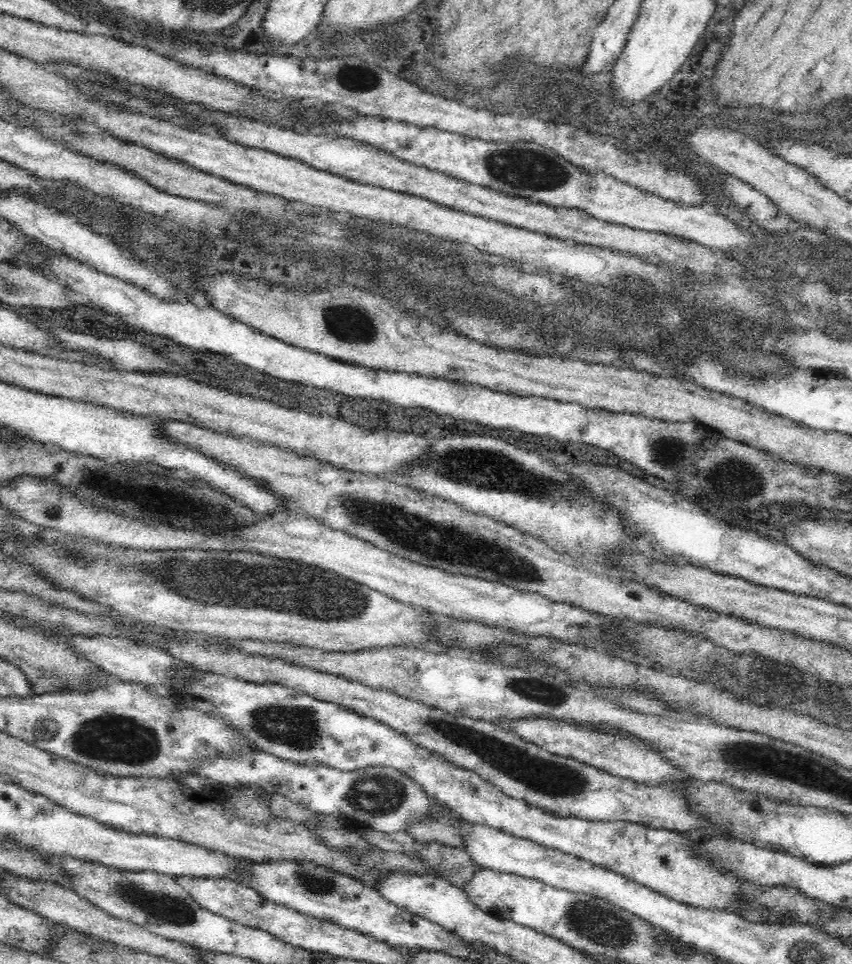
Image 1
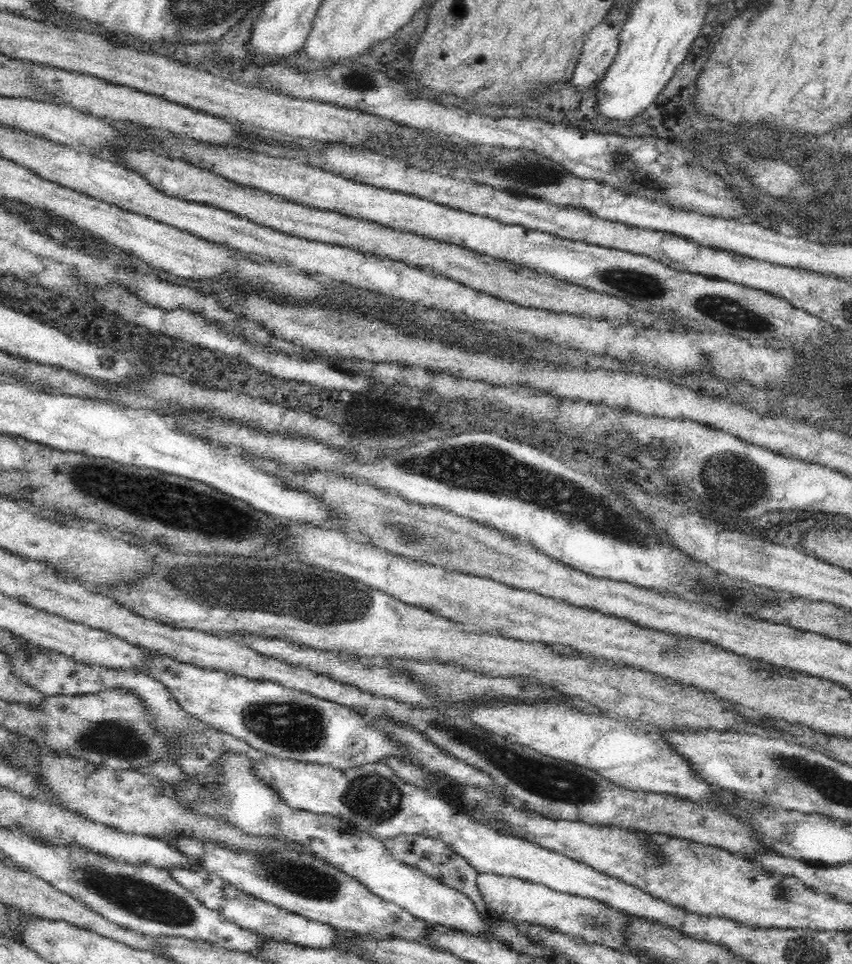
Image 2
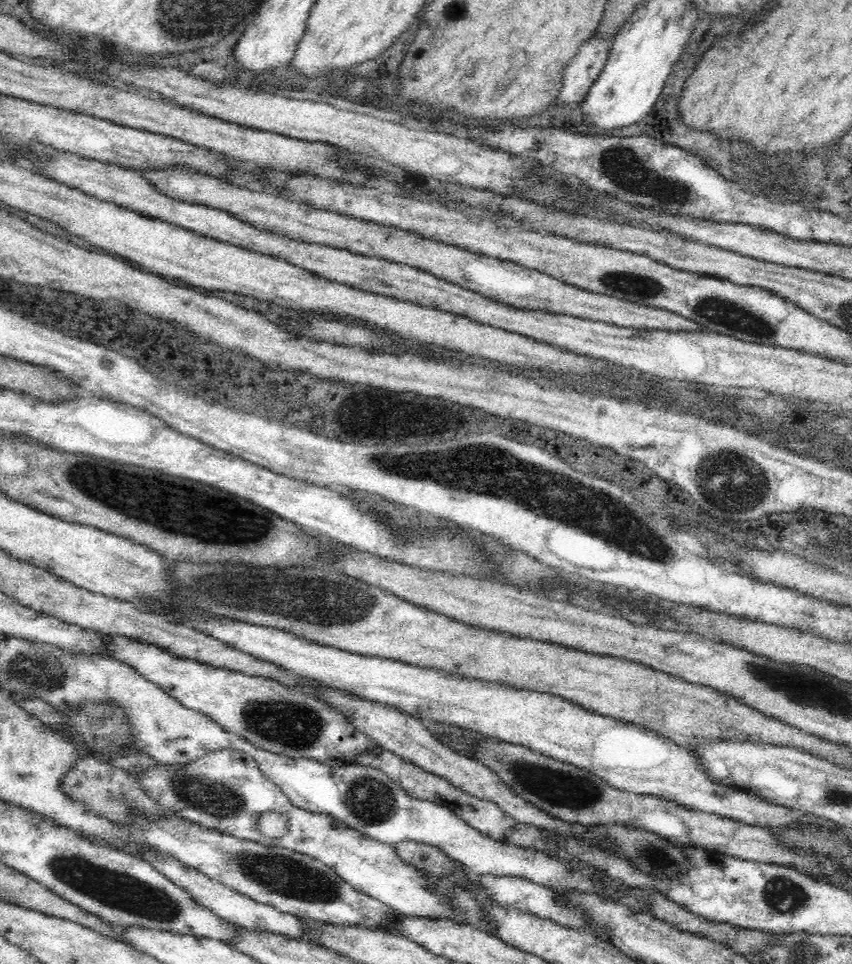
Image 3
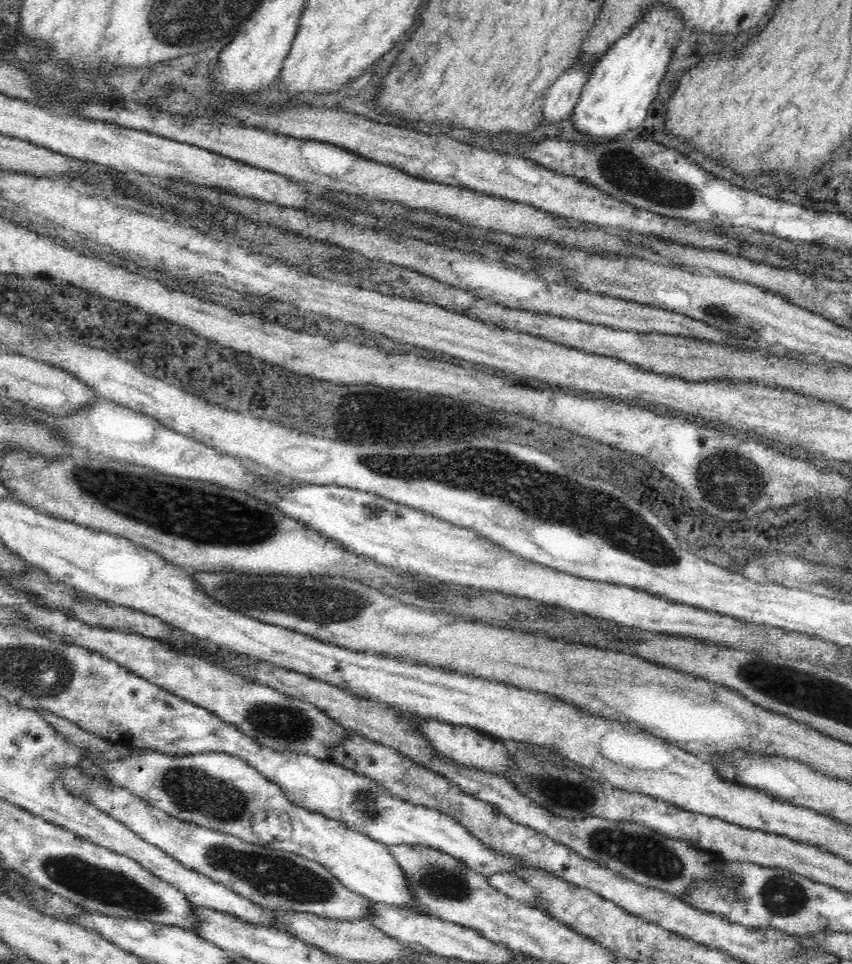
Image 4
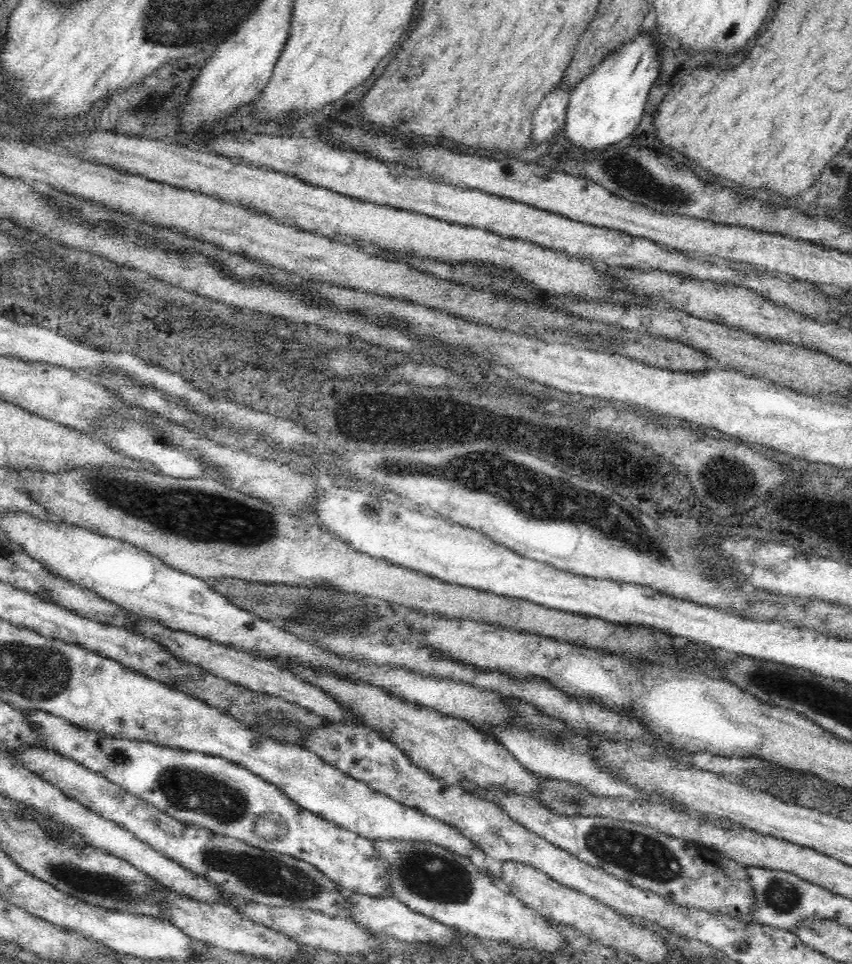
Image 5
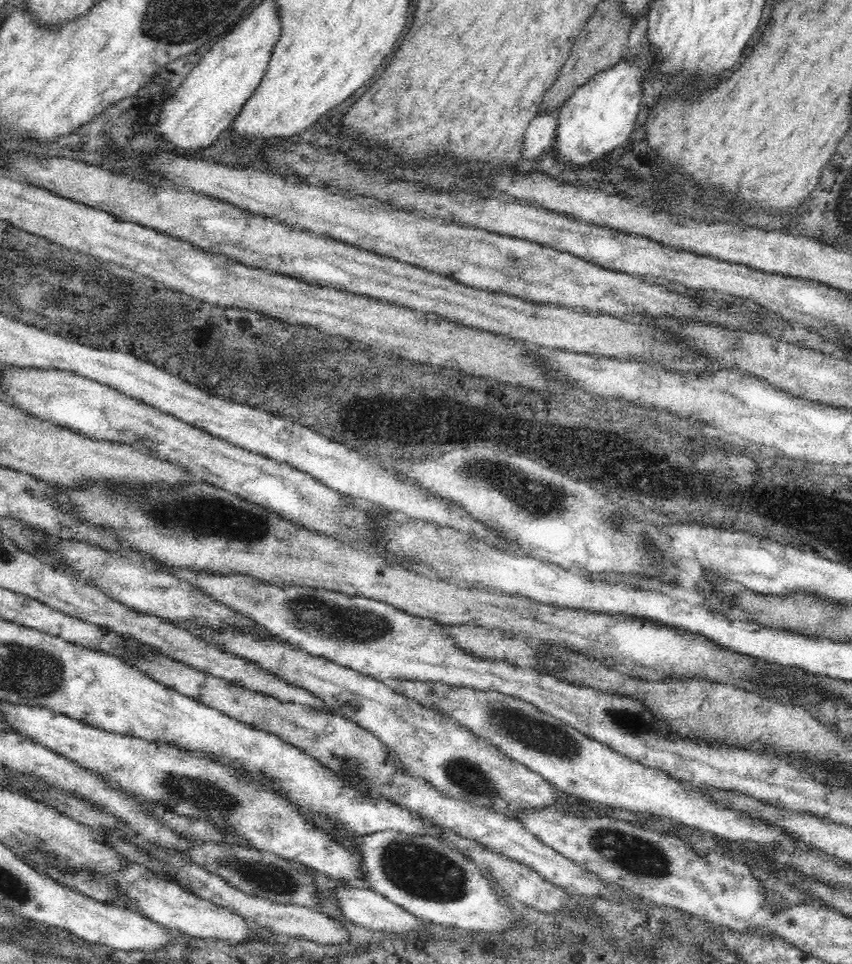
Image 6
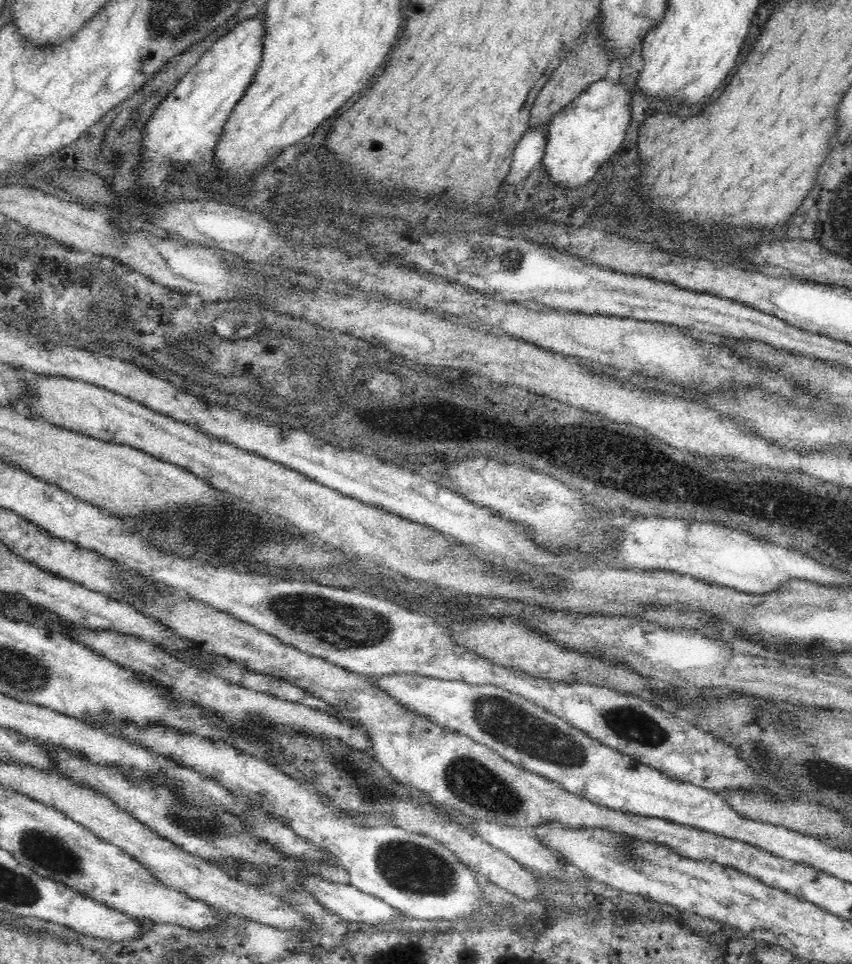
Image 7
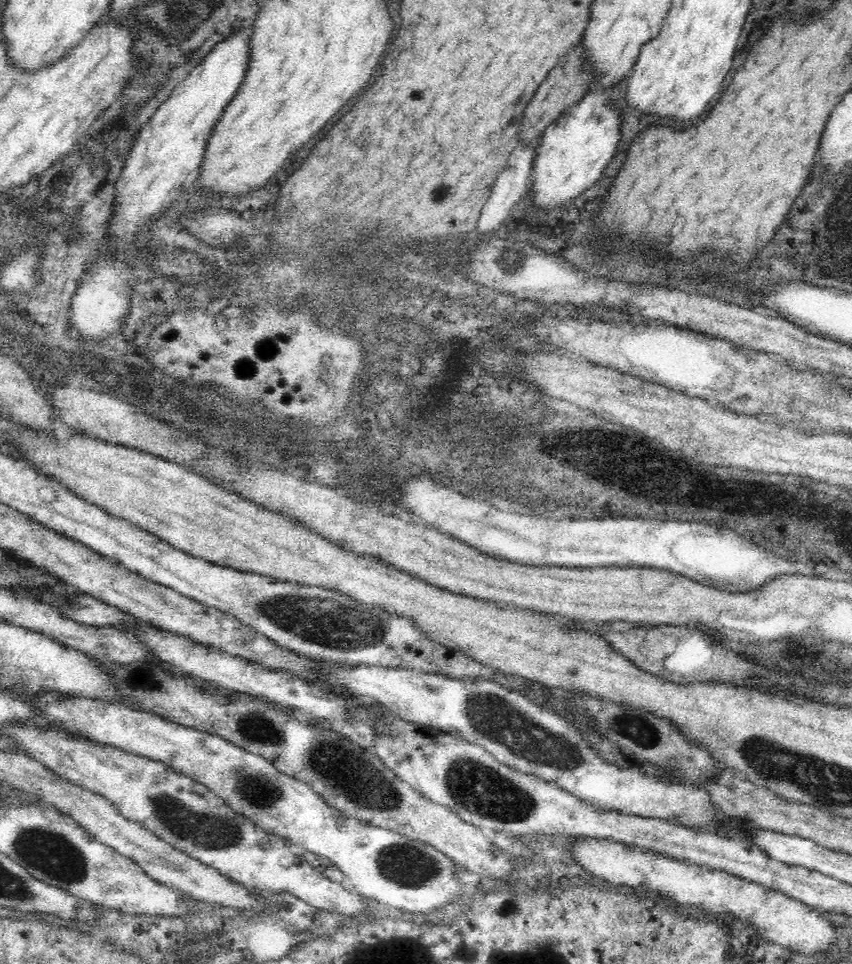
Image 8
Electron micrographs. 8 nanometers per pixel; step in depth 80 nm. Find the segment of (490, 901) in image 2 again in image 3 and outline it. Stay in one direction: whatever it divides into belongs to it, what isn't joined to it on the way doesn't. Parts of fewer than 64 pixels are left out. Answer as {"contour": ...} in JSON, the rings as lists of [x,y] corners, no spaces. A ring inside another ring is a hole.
{"contour":[[[482,875],[478,876],[485,894],[491,896],[496,902],[508,908],[519,908],[526,912],[533,912],[540,918],[553,920],[569,929],[582,928],[584,926],[584,913],[576,911],[572,907],[562,907],[562,903],[556,899],[554,891],[547,886],[536,884],[522,876],[512,875]]]}

